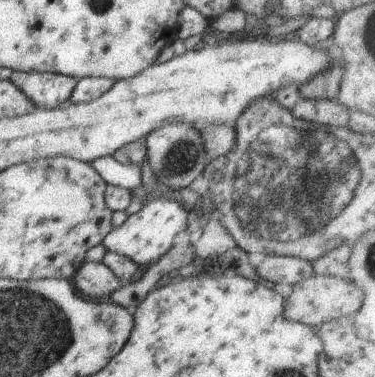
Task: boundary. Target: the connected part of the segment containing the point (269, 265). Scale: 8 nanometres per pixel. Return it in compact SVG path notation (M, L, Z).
M271 254L258 266L257 273L271 283L295 285L314 273L313 263L295 256Z

